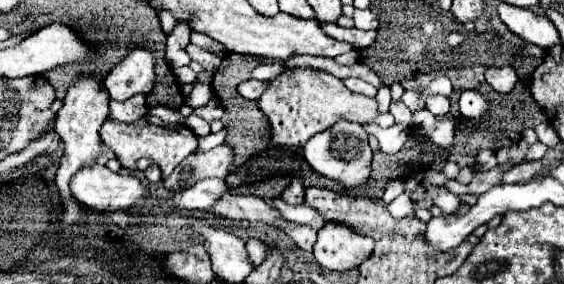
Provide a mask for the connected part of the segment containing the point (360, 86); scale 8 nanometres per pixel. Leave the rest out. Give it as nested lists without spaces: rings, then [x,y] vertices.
[[[344,78],[342,82],[354,94],[362,94],[362,96],[368,96],[368,98],[376,96],[376,88],[372,84],[368,84],[368,82],[364,82],[362,78]]]

